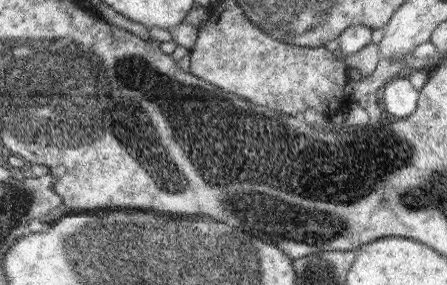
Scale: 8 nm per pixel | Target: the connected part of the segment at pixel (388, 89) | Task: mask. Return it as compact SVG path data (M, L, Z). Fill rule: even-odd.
M397 77L381 88L379 96L383 113L393 119L402 119L414 112L418 91L413 89L408 78Z

